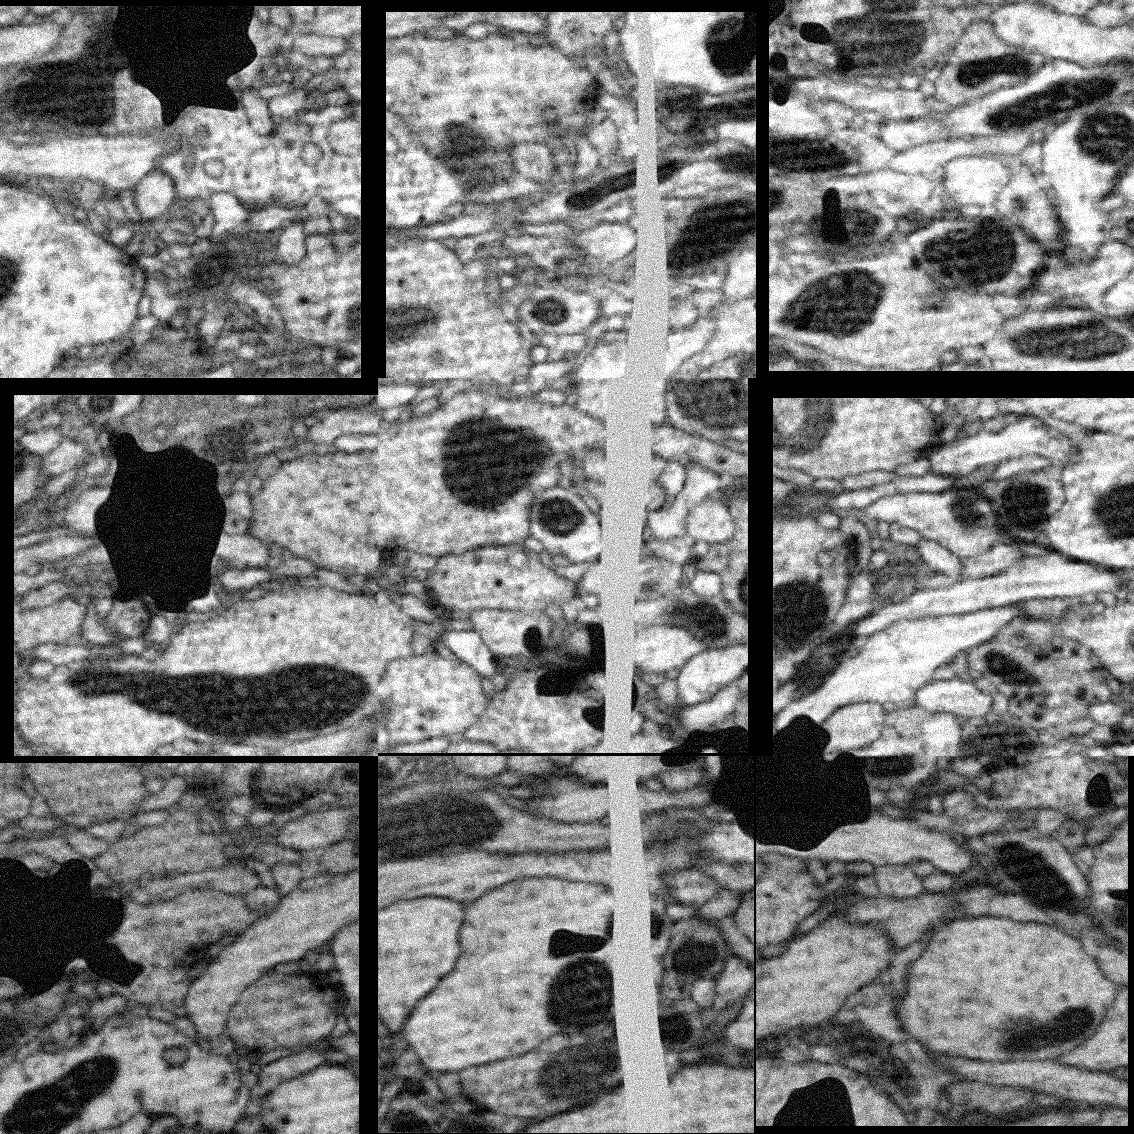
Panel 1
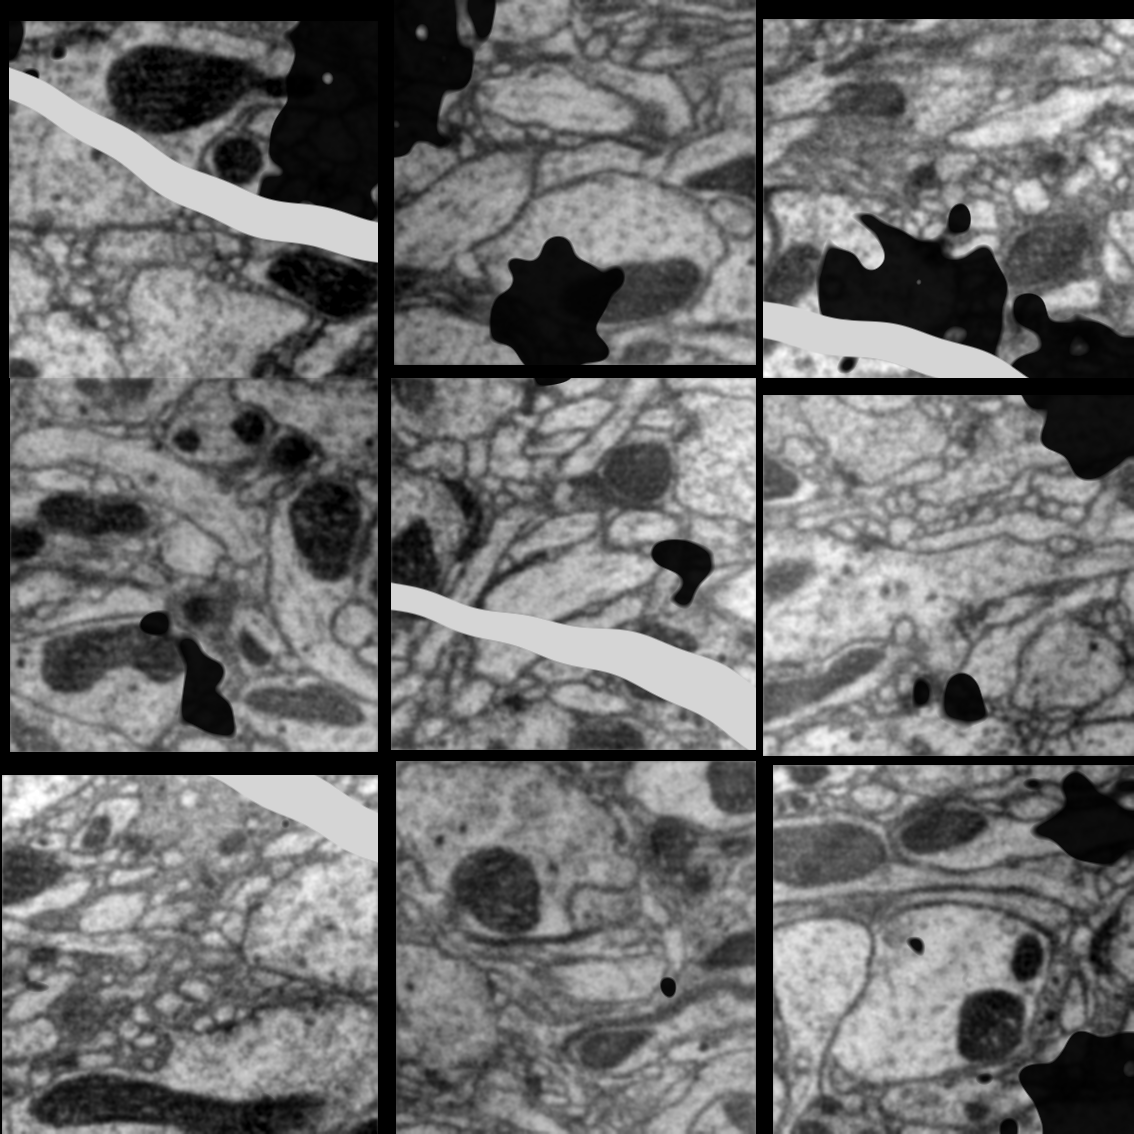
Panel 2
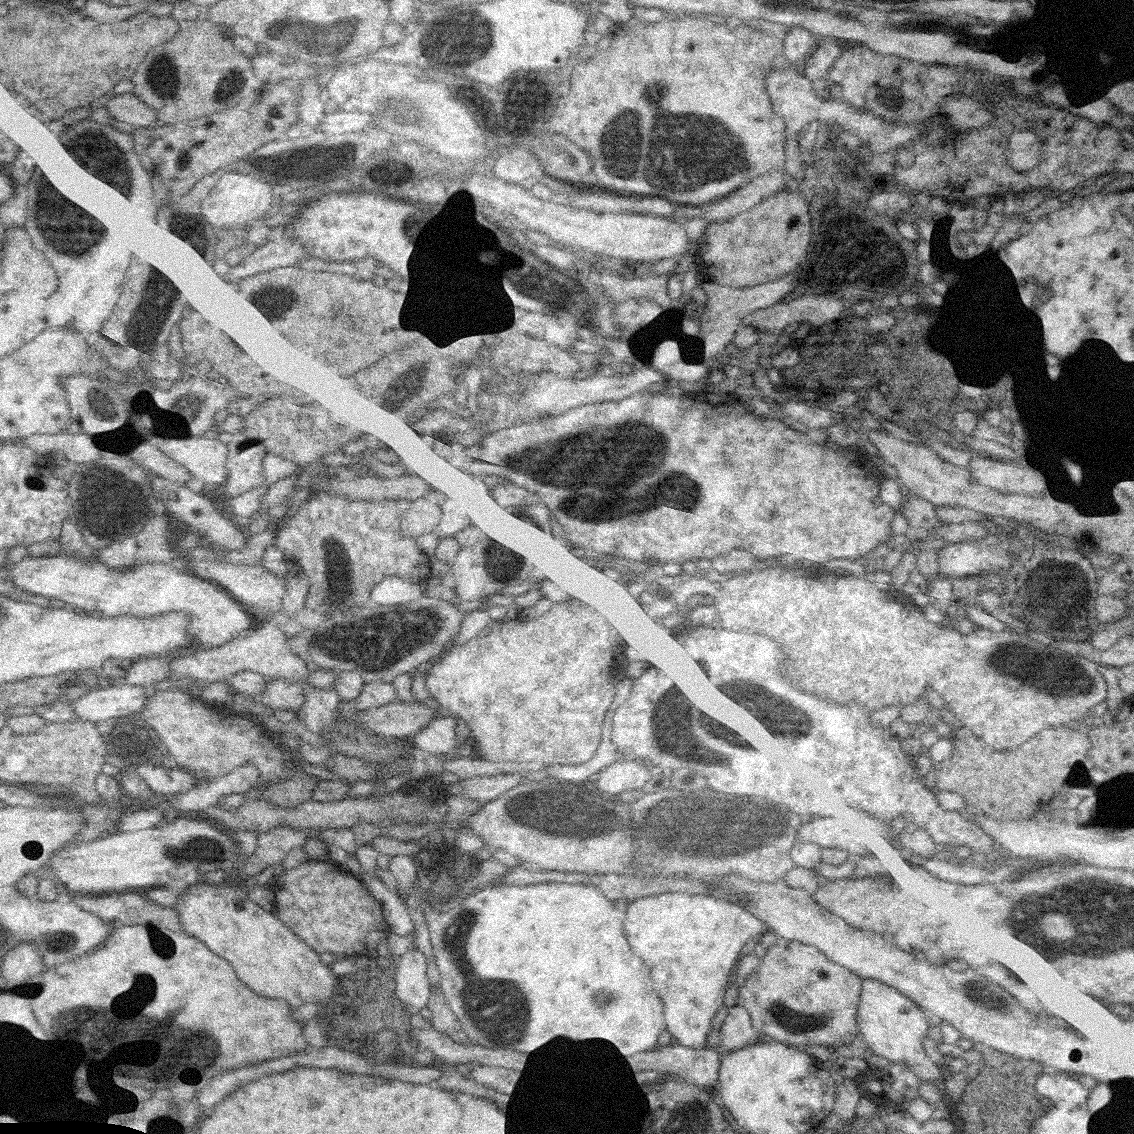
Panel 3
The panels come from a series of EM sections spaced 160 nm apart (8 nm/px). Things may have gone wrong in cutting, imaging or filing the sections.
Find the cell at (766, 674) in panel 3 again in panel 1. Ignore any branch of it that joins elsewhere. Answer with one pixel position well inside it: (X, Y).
(421, 698)

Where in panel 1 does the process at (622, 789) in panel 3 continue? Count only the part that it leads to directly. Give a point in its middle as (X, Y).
(480, 761)

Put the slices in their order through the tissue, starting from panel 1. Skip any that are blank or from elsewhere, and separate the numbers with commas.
1, 2, 3

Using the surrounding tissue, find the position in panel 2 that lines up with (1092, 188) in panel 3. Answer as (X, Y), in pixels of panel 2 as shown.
(831, 196)

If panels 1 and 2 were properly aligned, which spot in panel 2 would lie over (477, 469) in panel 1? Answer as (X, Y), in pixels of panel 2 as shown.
(143, 100)

